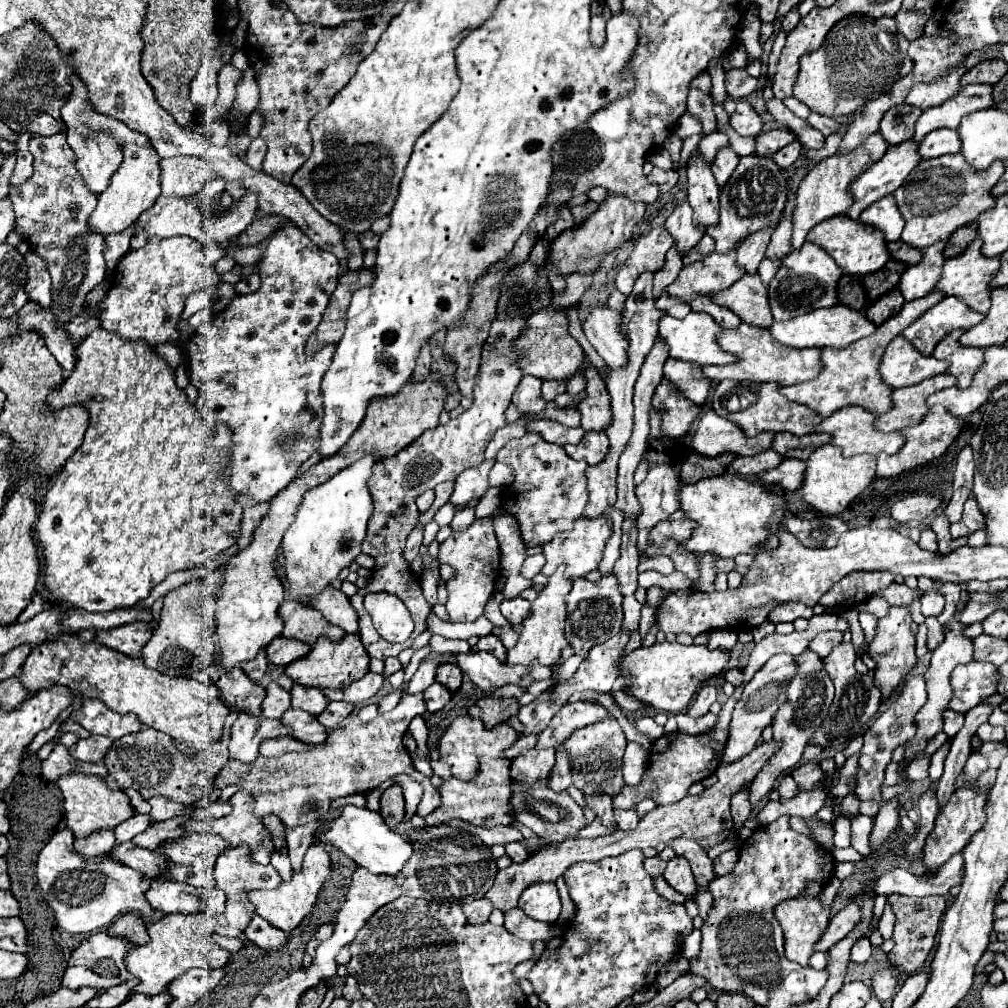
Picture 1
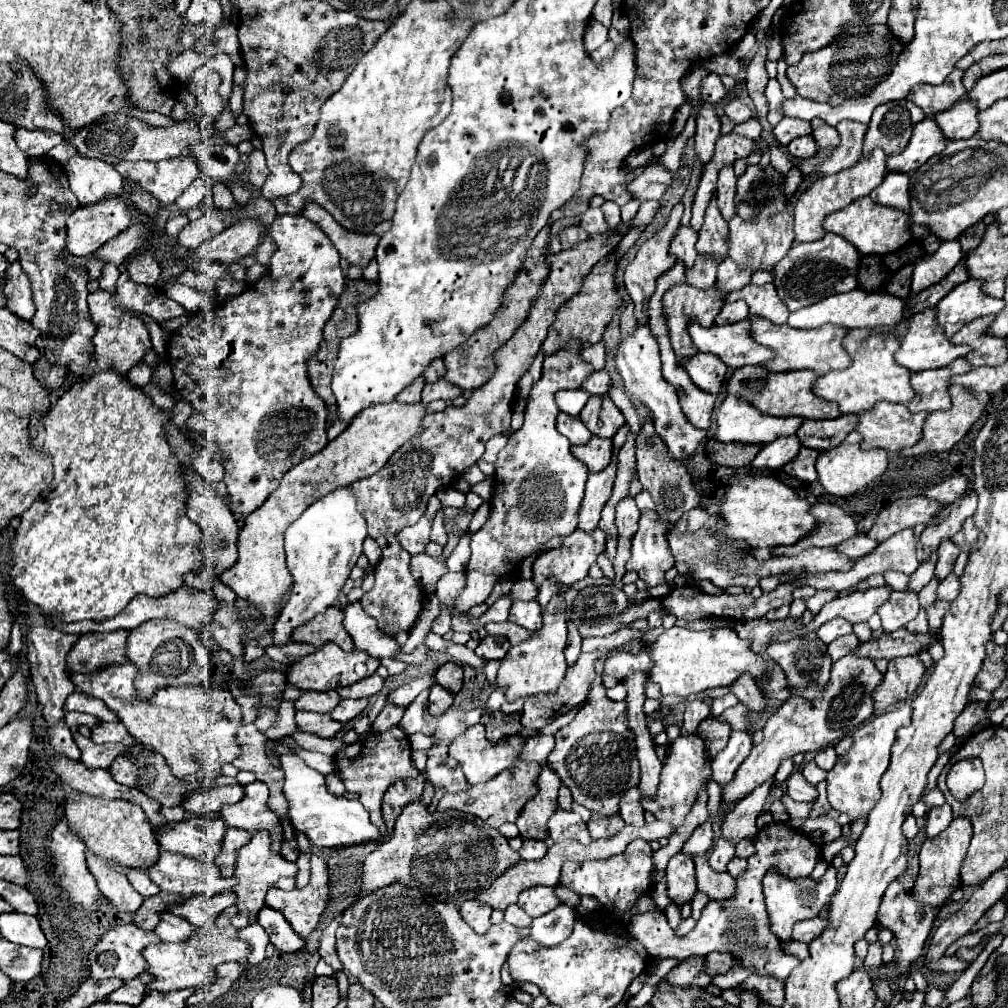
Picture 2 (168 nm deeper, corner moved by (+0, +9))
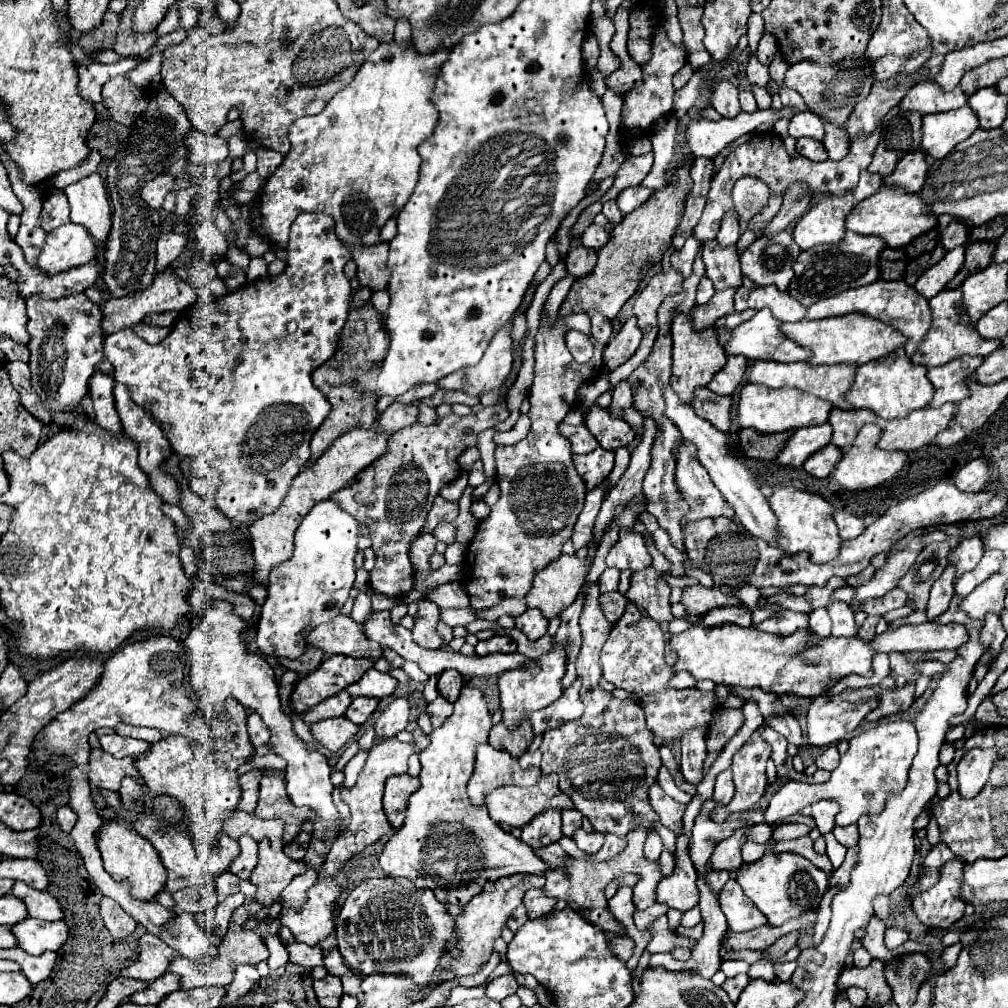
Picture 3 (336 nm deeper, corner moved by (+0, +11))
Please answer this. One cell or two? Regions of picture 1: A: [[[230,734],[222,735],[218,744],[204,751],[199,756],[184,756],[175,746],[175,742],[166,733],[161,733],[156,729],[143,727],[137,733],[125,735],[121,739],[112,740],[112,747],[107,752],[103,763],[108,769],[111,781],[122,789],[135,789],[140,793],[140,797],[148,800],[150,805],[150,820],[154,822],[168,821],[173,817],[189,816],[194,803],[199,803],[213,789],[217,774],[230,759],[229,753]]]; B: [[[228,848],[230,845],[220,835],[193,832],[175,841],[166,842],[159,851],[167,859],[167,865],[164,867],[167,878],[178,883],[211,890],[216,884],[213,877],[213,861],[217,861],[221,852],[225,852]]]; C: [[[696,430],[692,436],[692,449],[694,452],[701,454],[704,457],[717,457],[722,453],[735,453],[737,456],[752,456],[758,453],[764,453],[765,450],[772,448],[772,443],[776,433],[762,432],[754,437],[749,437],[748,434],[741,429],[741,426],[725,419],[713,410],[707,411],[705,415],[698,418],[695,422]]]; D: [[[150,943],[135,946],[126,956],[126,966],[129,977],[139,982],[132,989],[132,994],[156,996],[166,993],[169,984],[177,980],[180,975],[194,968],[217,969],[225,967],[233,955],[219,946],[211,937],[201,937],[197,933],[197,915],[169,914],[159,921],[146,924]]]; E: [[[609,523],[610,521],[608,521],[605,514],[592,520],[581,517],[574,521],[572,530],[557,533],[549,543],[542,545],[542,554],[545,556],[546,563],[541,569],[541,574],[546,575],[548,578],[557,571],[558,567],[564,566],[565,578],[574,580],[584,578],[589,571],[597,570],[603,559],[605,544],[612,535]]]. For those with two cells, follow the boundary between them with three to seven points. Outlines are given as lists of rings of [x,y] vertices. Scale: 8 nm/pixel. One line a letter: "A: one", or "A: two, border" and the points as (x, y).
A: two, border (148, 800), (152, 796), (163, 795), (191, 807)
B: one
C: one
D: one
E: one

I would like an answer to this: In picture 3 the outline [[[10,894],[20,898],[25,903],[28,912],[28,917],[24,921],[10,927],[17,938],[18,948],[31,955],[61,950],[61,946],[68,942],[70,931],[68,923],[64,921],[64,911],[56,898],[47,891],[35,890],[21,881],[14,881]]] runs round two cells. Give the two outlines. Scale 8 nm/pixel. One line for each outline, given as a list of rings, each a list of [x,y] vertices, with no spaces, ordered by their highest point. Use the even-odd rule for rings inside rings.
[[[14,881],[10,894],[25,903],[28,917],[48,922],[64,921],[64,911],[51,893]]]
[[[31,917],[10,929],[17,938],[18,948],[31,955],[61,950],[70,935],[68,923],[65,921],[48,922]]]

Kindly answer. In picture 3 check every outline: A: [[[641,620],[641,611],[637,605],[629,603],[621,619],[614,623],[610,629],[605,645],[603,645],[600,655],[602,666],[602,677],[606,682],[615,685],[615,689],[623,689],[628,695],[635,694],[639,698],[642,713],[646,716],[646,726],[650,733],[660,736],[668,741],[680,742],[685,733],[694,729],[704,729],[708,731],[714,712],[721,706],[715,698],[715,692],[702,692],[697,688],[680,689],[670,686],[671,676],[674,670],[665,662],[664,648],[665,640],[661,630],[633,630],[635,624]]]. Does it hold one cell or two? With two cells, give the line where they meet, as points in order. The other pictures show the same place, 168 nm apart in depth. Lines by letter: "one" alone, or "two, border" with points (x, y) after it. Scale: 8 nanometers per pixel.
A: one

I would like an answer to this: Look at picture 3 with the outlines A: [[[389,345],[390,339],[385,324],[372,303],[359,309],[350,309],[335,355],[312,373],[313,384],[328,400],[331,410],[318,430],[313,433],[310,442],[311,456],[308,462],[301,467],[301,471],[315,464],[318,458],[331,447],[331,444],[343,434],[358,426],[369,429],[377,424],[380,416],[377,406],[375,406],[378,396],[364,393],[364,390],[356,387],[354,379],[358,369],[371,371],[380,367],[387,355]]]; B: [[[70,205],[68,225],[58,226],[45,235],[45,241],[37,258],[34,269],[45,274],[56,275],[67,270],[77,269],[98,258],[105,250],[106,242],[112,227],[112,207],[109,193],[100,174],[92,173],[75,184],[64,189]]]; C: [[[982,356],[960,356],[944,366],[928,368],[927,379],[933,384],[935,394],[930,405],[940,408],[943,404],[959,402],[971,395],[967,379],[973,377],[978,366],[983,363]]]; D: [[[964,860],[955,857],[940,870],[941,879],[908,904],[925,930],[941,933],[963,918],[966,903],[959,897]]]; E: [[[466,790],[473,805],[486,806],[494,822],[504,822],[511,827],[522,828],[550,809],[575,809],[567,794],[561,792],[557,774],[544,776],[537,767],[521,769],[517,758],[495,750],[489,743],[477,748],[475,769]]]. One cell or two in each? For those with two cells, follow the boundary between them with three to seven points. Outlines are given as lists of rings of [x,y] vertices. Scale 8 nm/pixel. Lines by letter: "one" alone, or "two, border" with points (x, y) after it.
A: one
B: two, border (69, 221), (80, 224), (93, 239), (96, 244), (95, 257)
C: one
D: one
E: two, border (541, 774), (539, 780), (528, 787), (508, 784), (495, 788), (485, 798), (486, 805)

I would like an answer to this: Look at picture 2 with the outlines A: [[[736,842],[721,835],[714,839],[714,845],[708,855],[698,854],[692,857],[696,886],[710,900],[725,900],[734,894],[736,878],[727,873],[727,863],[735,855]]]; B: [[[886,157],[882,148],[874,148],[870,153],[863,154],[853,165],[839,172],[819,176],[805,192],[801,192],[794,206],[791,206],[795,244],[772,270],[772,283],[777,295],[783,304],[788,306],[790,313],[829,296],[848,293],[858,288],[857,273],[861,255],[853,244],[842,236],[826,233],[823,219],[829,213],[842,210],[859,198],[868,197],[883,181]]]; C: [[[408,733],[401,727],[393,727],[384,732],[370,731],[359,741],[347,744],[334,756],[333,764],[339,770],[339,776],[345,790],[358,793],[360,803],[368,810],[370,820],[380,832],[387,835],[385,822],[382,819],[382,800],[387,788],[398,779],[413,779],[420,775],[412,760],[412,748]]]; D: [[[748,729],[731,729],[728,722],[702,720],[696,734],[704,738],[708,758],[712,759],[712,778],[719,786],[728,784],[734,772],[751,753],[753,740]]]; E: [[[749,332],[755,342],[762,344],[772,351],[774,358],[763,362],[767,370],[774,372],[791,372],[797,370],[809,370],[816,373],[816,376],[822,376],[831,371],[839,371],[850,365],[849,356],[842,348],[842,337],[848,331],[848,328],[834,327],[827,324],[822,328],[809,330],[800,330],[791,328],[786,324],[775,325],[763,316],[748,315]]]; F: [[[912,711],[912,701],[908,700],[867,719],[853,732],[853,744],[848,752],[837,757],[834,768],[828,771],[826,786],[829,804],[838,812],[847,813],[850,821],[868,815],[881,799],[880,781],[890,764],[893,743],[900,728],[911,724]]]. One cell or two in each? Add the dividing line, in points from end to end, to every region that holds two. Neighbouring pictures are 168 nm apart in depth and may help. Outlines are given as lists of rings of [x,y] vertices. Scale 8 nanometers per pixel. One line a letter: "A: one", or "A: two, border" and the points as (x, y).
A: two, border (708, 855), (708, 863), (714, 869), (725, 871)
B: two, border (826, 233), (818, 239), (795, 244)
C: one
D: two, border (732, 729), (726, 744), (712, 759)
E: one
F: one

